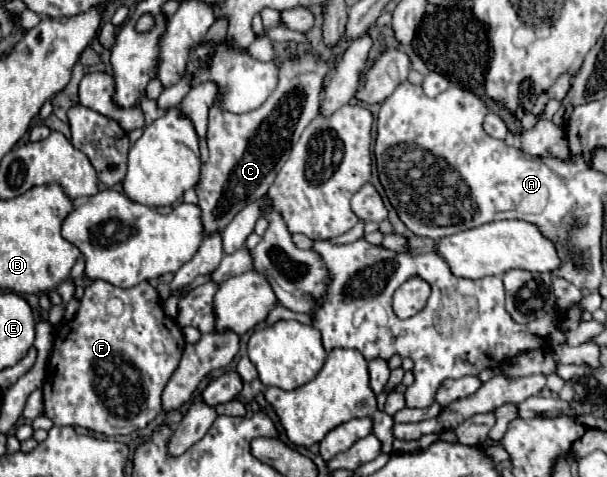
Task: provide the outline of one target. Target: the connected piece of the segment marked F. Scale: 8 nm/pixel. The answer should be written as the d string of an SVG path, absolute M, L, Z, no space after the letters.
M93 281L85 289L85 293L81 297L81 307L79 307L77 315L65 327L61 327L57 337L55 337L55 349L53 349L53 355L49 359L45 379L43 379L43 415L49 417L55 425L85 427L85 429L91 429L91 431L97 431L97 433L103 433L103 435L111 435L111 437L115 437L115 435L129 435L129 433L133 433L137 429L143 429L161 411L161 393L163 393L167 381L171 379L173 371L179 365L179 359L181 359L181 353L183 353L183 345L185 345L185 337L181 333L181 327L177 325L175 319L165 315L163 307L161 307L161 299L159 299L159 295L157 295L153 285L143 281L143 283L135 285L135 287L121 289L121 287L109 285L107 281Z

